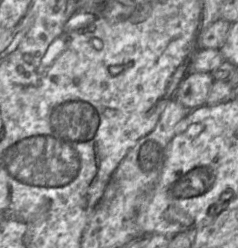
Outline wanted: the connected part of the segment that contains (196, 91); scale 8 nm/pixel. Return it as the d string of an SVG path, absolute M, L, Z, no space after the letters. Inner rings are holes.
M209 72L188 73L180 82L174 99L189 110L206 104L214 79Z

